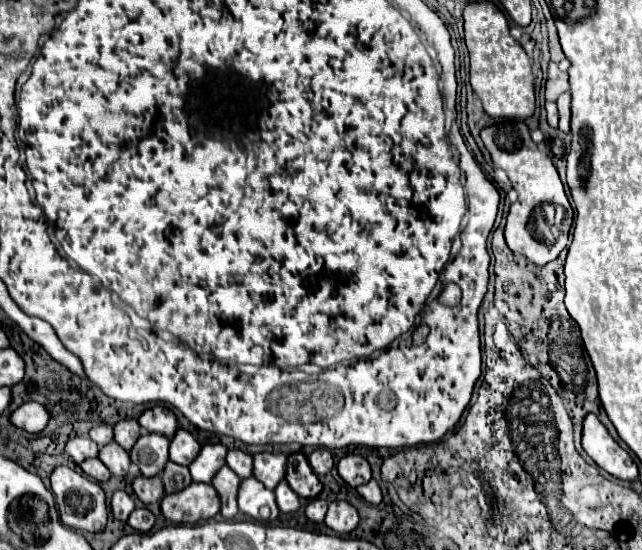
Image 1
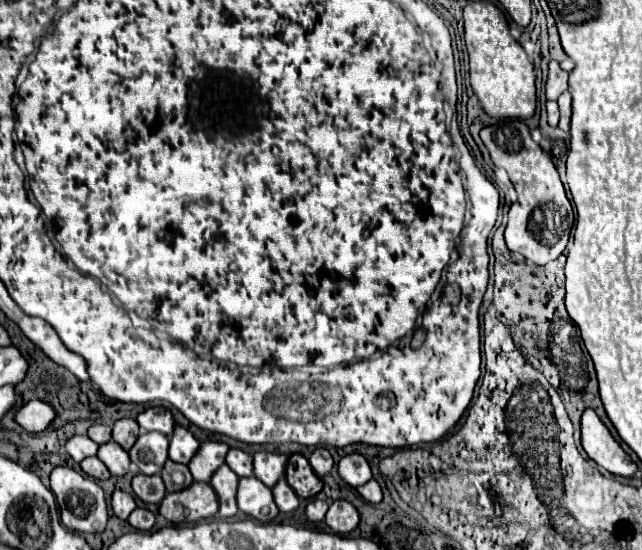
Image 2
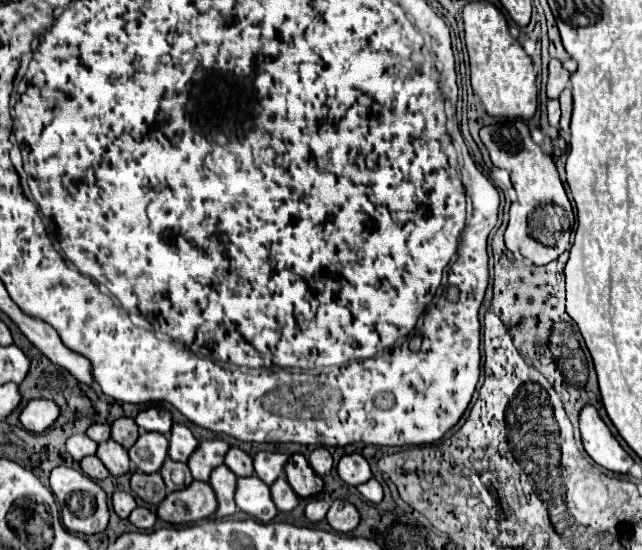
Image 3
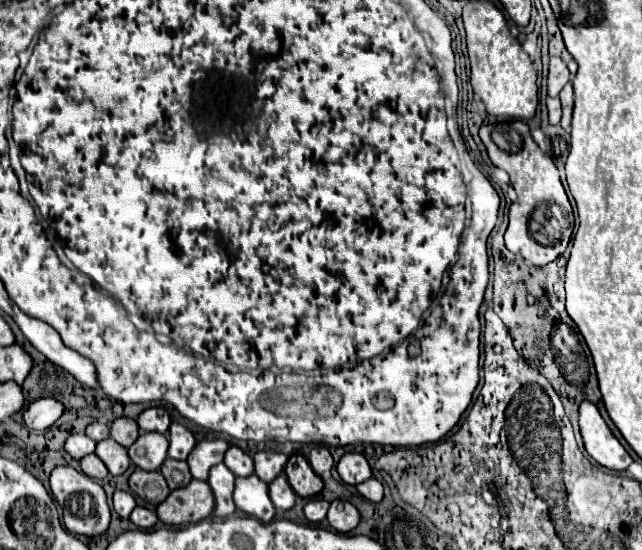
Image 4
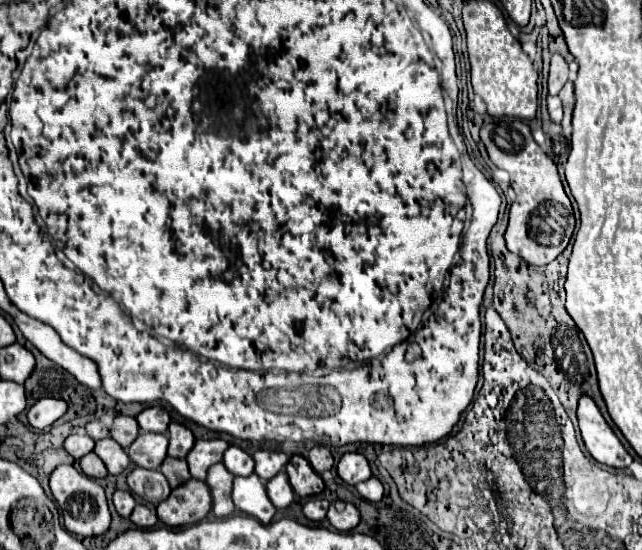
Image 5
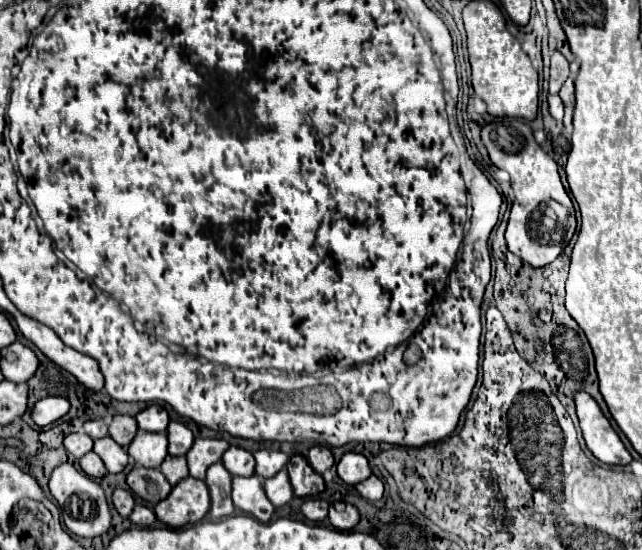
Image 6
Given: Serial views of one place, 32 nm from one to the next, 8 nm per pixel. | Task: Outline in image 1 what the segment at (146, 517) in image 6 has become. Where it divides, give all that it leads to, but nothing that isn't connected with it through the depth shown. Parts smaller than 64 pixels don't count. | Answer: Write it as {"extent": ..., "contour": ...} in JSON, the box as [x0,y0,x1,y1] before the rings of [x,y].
{"extent":[128,508,154,532],"contour":[[[136,508],[130,514],[128,524],[138,532],[148,532],[154,526],[154,514],[150,510],[146,510],[146,508]]]}

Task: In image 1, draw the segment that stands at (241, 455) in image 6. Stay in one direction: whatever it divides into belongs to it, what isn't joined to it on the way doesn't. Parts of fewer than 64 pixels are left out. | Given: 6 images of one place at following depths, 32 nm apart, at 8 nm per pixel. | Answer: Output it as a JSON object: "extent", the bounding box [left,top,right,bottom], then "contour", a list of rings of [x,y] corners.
{"extent":[226,450,252,478],"contour":[[[230,450],[226,456],[226,464],[240,476],[250,478],[252,476],[252,456],[244,454],[242,450]]]}

